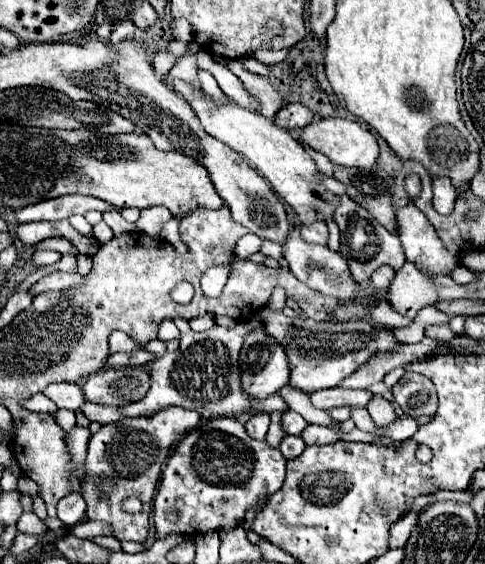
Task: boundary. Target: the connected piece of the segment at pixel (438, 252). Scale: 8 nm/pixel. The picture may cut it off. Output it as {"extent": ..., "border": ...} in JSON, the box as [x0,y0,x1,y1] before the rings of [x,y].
{"extent":[397,203,459,275],"border":[[[415,203],[397,209],[397,223],[397,235],[401,239],[405,257],[421,271],[429,275],[447,275],[459,265],[459,259],[445,249],[433,225],[415,207]]]}

